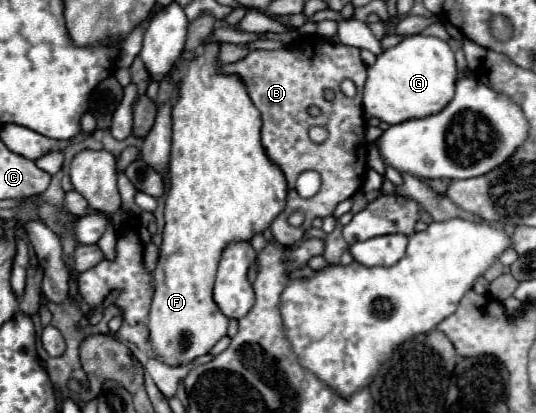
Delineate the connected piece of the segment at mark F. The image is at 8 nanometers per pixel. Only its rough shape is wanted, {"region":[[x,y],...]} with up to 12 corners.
{"region":[[208,38],[172,100],[150,342],[226,336],[224,246],[284,210],[244,82]]}

